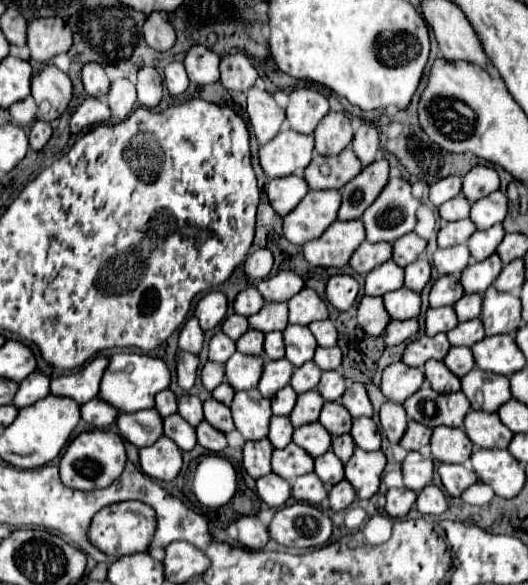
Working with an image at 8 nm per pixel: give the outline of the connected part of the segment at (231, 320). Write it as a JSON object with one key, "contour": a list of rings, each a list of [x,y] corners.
{"contour":[[[230,315],[224,323],[222,323],[222,333],[228,335],[230,339],[240,339],[244,333],[248,331],[248,319],[242,315]]]}

